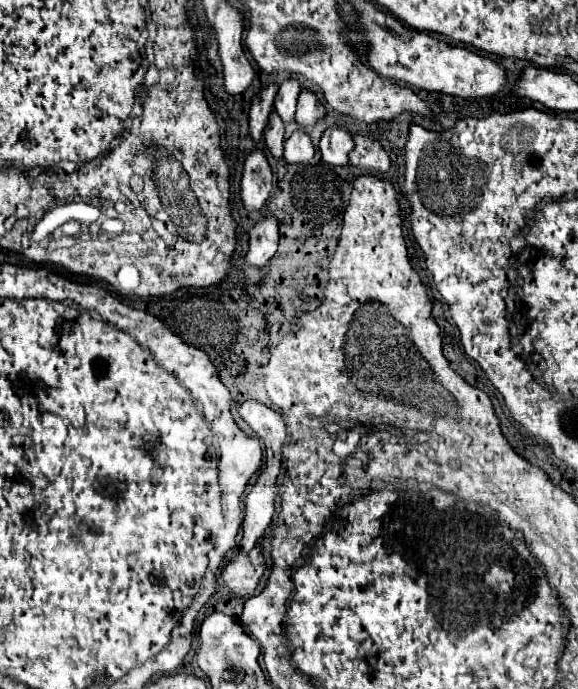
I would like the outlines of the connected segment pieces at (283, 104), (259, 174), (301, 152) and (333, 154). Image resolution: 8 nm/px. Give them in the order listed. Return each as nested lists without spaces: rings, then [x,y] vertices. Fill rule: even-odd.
[[[283,80],[279,86],[279,92],[275,96],[275,112],[281,116],[285,126],[295,120],[295,106],[299,92],[301,88],[297,80]]]
[[[255,148],[243,168],[241,178],[241,202],[247,214],[263,210],[271,196],[271,168],[261,148]]]
[[[303,130],[293,132],[291,138],[285,140],[285,160],[287,164],[295,166],[295,164],[309,164],[315,156],[315,148],[309,140],[309,134],[305,134]]]
[[[329,128],[321,136],[319,150],[323,156],[323,162],[329,166],[347,166],[347,154],[353,150],[353,138],[349,132],[341,128]]]

